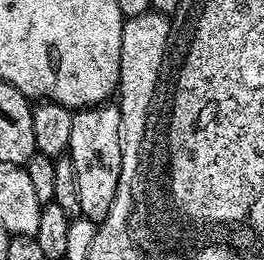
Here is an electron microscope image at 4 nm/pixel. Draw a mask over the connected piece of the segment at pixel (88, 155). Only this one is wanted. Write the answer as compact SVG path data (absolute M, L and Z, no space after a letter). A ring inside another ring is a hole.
M112 103L77 110L74 113L67 149L68 159L72 161L76 199L81 209L79 212L95 223L105 219L119 183L121 126L122 112Z

